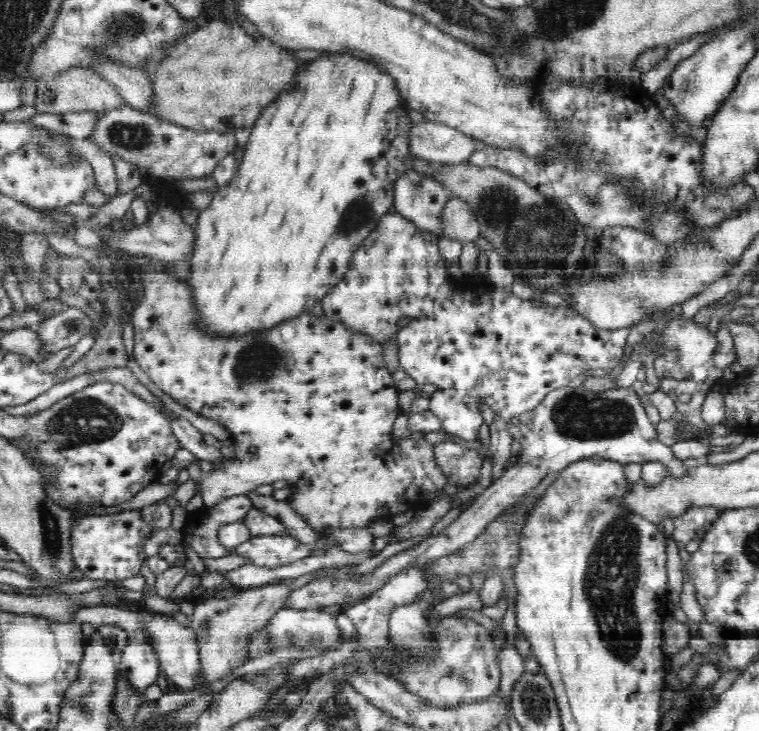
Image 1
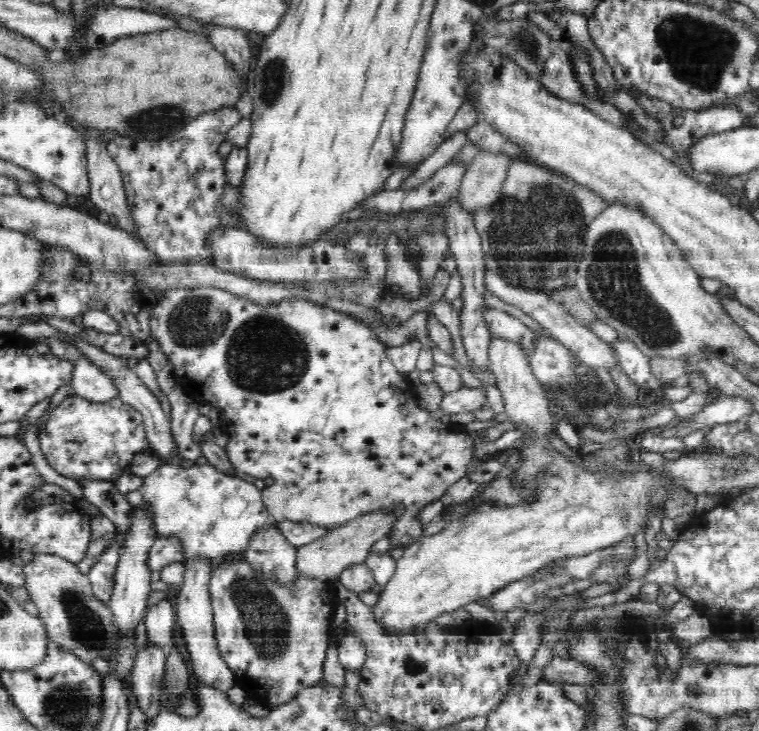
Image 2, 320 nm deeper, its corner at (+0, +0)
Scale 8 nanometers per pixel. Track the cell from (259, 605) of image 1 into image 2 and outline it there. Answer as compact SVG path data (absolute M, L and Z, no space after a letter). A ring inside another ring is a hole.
M384 512L366 513L354 517L353 521L329 530L326 536L298 547L296 554L296 572L306 577L318 577L324 581L337 580L341 570L348 565L364 563L372 545L380 538L386 537L393 530L393 516Z

